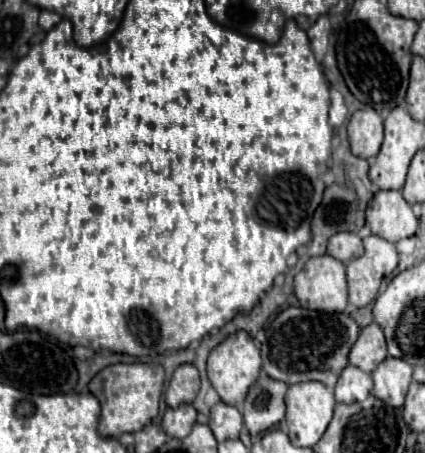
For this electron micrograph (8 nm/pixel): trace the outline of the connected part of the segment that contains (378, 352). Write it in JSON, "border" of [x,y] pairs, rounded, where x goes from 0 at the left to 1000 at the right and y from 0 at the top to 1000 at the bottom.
{"border":[[[873,711],[859,720],[821,777],[821,799],[859,821],[878,821],[911,786],[911,759],[896,720]]]}

